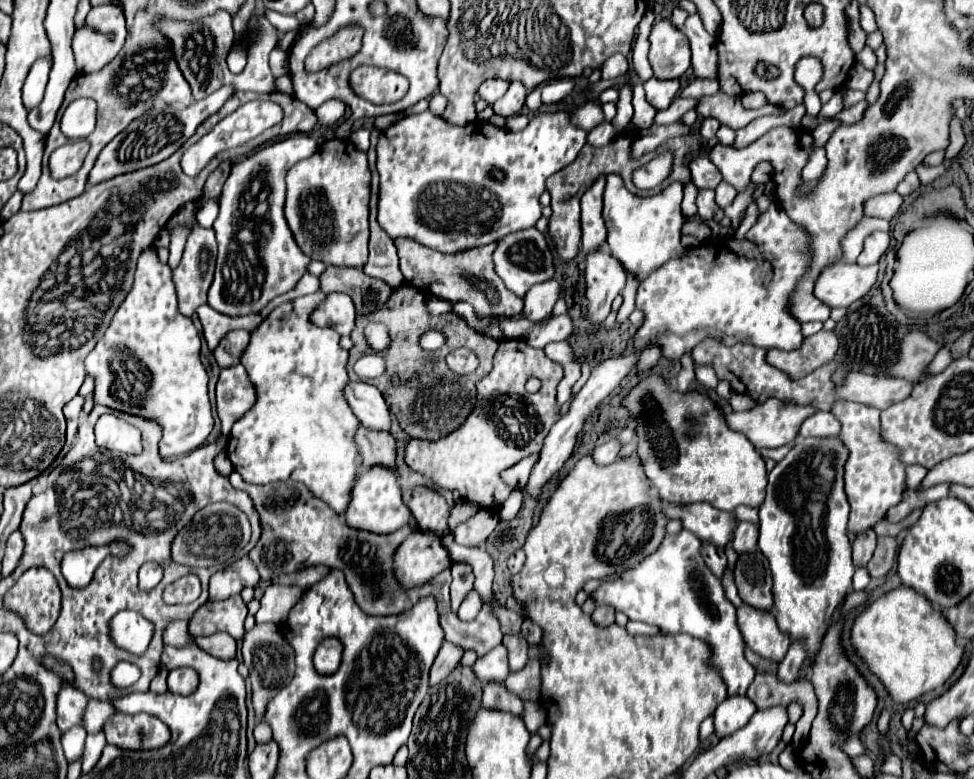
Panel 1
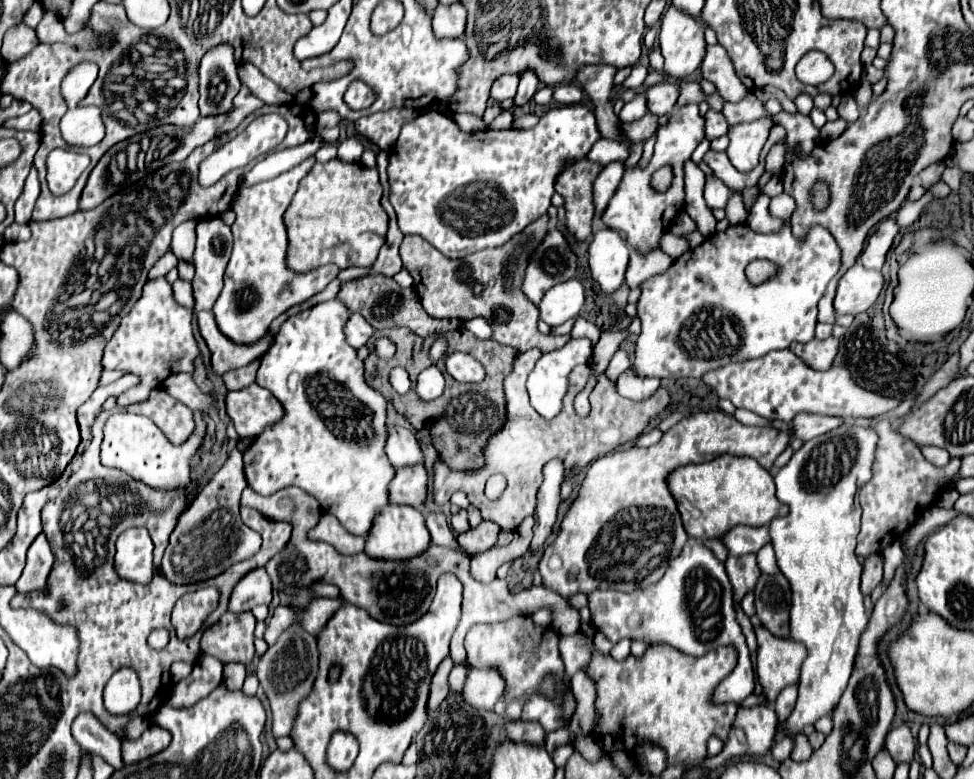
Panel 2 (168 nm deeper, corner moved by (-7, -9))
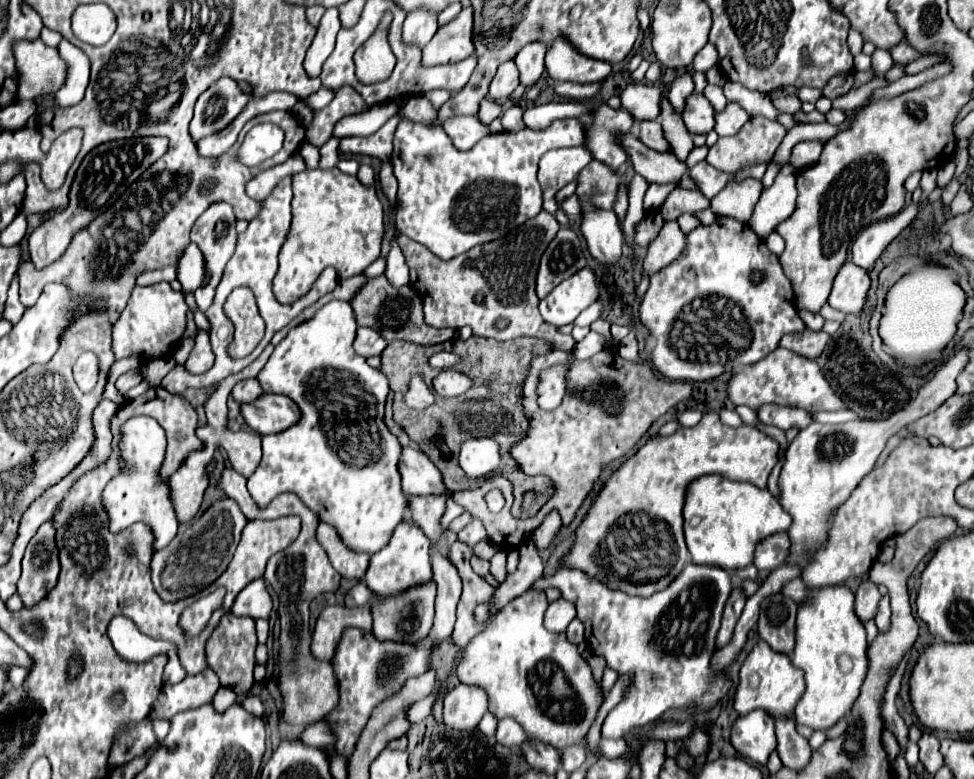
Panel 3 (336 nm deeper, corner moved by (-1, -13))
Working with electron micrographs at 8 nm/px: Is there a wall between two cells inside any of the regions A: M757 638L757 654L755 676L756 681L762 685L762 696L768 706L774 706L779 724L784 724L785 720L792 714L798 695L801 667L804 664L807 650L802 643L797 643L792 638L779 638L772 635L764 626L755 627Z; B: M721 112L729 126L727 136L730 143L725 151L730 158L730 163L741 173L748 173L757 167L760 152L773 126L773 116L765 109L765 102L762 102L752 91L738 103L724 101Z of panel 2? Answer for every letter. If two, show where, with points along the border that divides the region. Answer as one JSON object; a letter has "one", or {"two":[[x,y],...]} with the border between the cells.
{"A":{"two":[[796,684],[789,684],[776,697],[772,703],[773,705]]},"B":{"two":[[772,120],[766,117],[755,118],[729,126]]}}

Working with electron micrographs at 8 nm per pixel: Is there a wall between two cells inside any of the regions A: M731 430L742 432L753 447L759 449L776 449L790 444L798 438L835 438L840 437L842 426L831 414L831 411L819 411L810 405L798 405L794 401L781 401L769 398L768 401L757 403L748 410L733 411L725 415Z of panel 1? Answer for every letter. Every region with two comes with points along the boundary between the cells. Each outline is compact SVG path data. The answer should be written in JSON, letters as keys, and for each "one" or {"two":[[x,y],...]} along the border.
{"A":{"two":[[820,411],[811,414],[800,425],[797,430],[799,437]]}}

